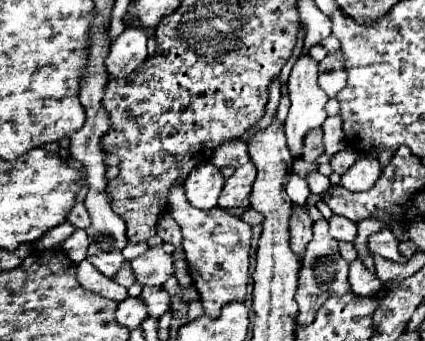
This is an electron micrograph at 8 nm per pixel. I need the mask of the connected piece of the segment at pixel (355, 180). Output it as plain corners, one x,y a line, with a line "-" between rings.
361,156
343,176
341,176
341,186
353,192
363,192
369,190
377,178
381,176
381,168
377,158

